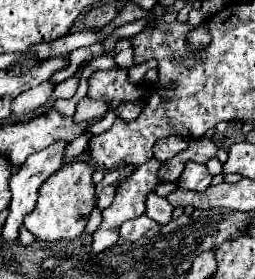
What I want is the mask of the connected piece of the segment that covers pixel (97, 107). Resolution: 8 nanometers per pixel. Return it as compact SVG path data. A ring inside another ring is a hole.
M86 95L81 99L74 114L74 123L82 123L93 121L99 117L102 117L104 113L108 111L108 106L101 100L93 100Z

